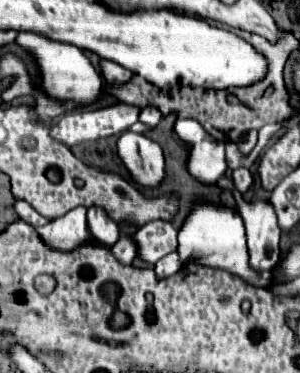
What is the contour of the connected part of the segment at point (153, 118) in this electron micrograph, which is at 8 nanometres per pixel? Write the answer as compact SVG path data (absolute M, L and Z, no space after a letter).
M153 106L144 107L139 115L139 121L141 121L143 125L151 127L151 129L159 123L159 119L161 119L161 113L159 113L159 109L155 109Z

